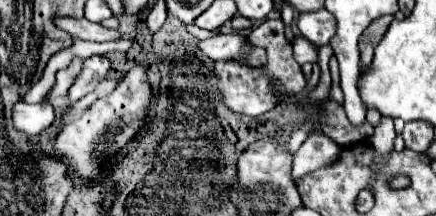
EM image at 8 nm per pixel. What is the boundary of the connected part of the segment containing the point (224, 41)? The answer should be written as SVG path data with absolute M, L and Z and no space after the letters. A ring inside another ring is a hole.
M240 33L216 35L212 39L200 41L200 51L214 61L244 61L252 67L266 65L264 49L248 45L248 37Z

